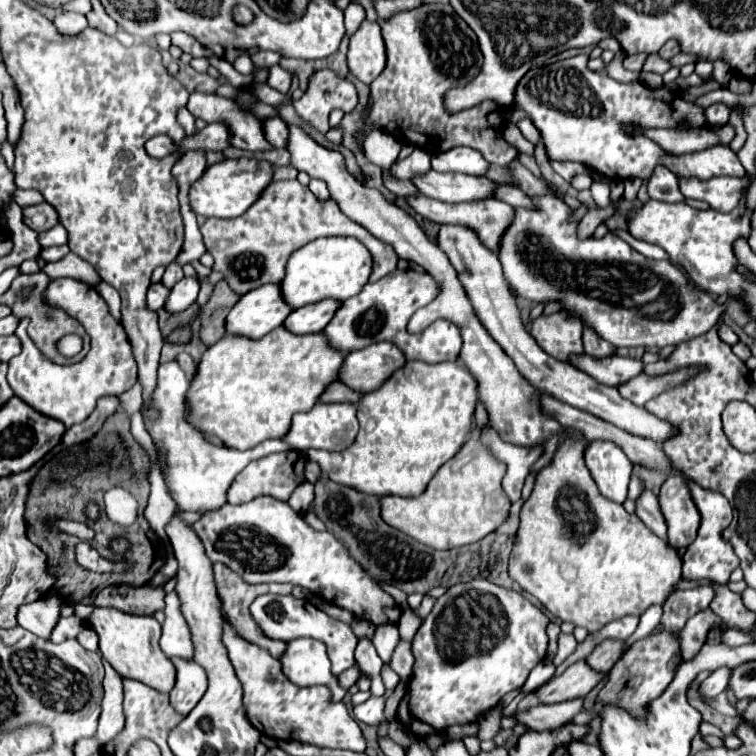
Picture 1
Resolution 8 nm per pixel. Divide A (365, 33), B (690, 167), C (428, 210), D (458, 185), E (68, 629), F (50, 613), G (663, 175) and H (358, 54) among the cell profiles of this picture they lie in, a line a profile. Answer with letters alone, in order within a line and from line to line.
A H
B
C
D
E
F
G

